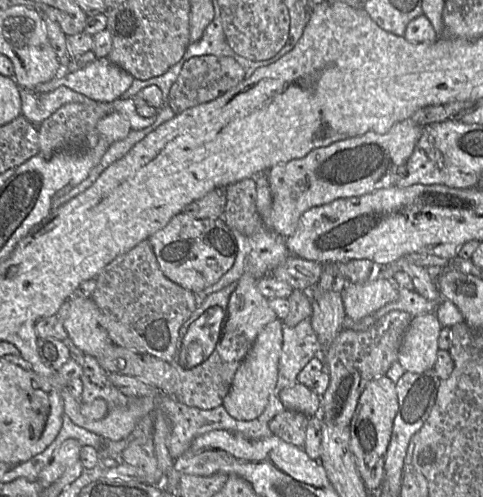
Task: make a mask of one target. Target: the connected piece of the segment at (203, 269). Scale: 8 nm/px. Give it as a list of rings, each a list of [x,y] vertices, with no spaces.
[[[180,212],[147,240],[164,275],[194,293],[215,283],[233,266],[238,255],[235,230],[222,217],[195,219]]]

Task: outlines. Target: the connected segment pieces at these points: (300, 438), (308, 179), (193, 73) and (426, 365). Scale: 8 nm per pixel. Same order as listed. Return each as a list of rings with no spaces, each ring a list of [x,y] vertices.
[[[285,409],[269,422],[269,428],[273,435],[288,443],[302,447],[306,438],[308,421],[307,415]]]
[[[411,121],[400,122],[385,134],[367,132],[339,140],[316,148],[303,158],[270,168],[267,173],[272,206],[268,217],[264,217],[264,226],[286,238],[295,232],[300,217],[310,208],[393,187],[405,174],[405,164],[416,147],[422,128]]]
[[[213,55],[191,57],[184,62],[177,80],[171,86],[167,106],[175,115],[181,114],[187,109],[216,99],[244,79],[246,79],[244,68],[232,57]]]
[[[434,313],[413,317],[402,338],[397,359],[406,372],[421,373],[434,367],[441,329]]]

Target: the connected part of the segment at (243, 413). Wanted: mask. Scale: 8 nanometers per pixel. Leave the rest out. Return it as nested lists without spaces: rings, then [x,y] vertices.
[[[282,320],[268,323],[256,337],[247,356],[237,369],[222,406],[238,420],[253,420],[260,416],[268,404],[269,396],[277,383],[278,363],[282,349]]]

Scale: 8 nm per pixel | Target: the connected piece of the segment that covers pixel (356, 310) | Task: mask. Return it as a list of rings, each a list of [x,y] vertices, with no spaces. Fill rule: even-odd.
[[[373,277],[364,283],[348,282],[340,292],[346,318],[357,322],[398,299],[395,283],[383,277]]]

